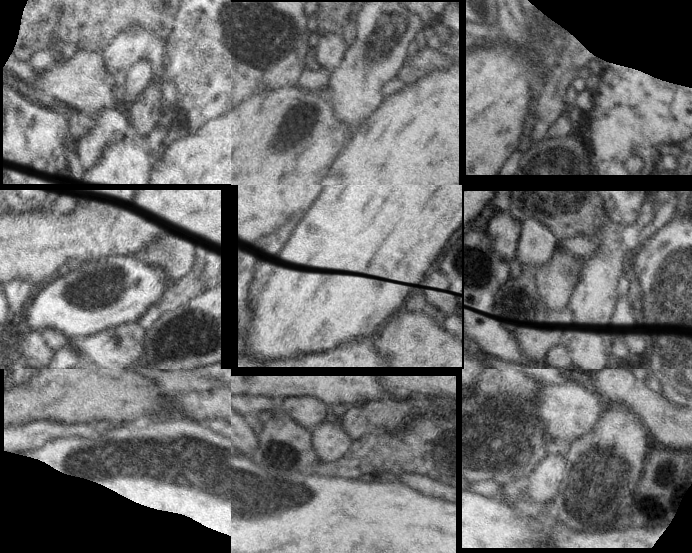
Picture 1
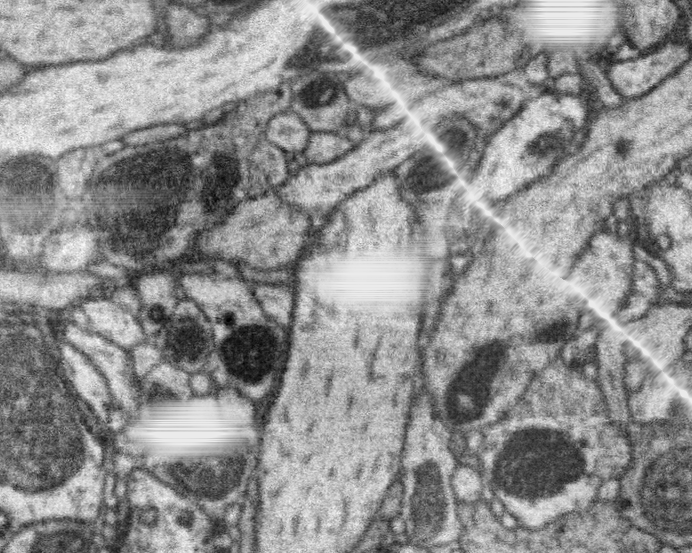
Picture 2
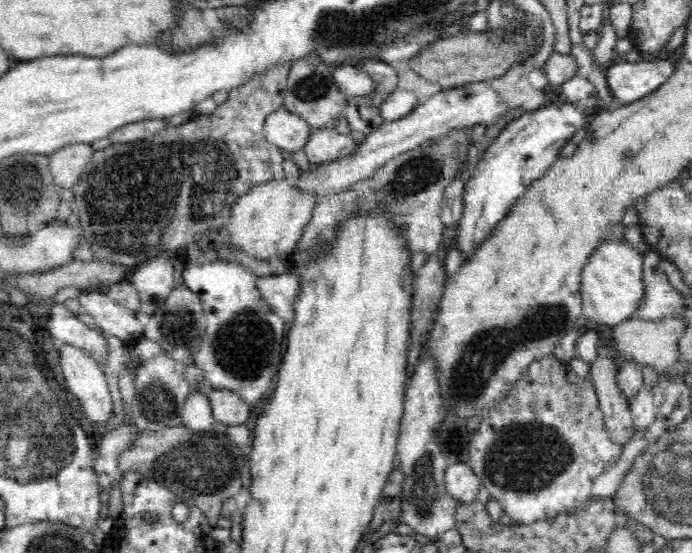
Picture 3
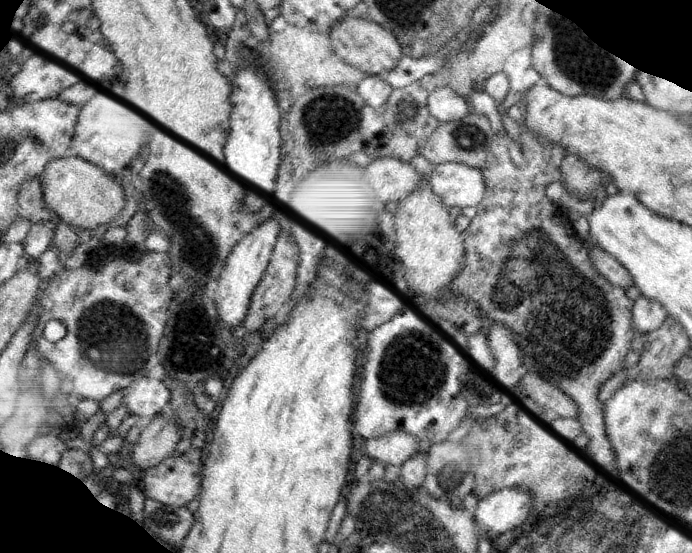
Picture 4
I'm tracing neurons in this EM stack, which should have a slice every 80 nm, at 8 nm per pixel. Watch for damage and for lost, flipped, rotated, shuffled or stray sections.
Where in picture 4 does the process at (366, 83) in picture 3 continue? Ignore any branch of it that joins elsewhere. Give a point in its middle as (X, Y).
(446, 105)

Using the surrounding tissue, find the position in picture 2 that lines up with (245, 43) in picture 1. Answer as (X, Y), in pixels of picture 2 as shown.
(547, 450)

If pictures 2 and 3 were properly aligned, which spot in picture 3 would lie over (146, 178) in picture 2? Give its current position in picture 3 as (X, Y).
(142, 174)

